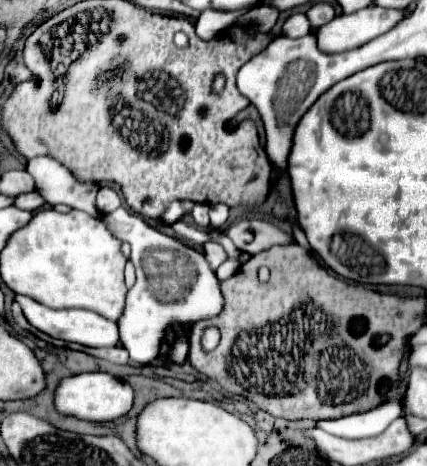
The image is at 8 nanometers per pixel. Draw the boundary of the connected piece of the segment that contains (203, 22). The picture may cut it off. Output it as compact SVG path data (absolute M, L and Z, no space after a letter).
M208 9L208 11L202 11L198 21L196 21L196 33L200 39L212 39L218 31L230 27L240 15L244 15L248 9L242 9L242 11L234 11L236 17L232 17L230 11L214 11L214 9Z

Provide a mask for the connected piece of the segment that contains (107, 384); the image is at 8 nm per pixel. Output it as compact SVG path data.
M102 371L80 373L74 377L62 379L54 393L54 405L60 413L74 415L78 419L96 421L96 423L114 421L114 419L126 415L132 409L132 403L134 403L134 389L128 383L116 379L114 375L102 373Z

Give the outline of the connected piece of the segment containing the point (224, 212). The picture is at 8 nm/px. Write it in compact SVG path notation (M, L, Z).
M216 203L215 205L210 205L210 225L212 225L214 228L222 227L229 217L229 212L230 208L227 205L224 205L224 203Z

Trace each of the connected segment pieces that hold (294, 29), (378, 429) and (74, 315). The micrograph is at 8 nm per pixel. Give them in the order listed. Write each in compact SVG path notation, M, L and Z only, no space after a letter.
M302 13L288 17L282 27L282 35L286 35L286 37L304 37L308 33L310 33L310 21Z
M398 397L366 413L356 413L356 415L332 419L332 421L318 421L318 427L336 437L364 439L364 437L380 435L400 415L402 415L402 401Z
M16 295L16 301L20 303L26 319L30 321L30 325L34 325L36 329L48 333L50 337L62 339L62 341L74 341L86 347L98 347L98 345L116 345L118 343L118 325L114 321L108 321L106 317L100 317L94 311L86 311L86 309L50 309L30 297L24 295Z

